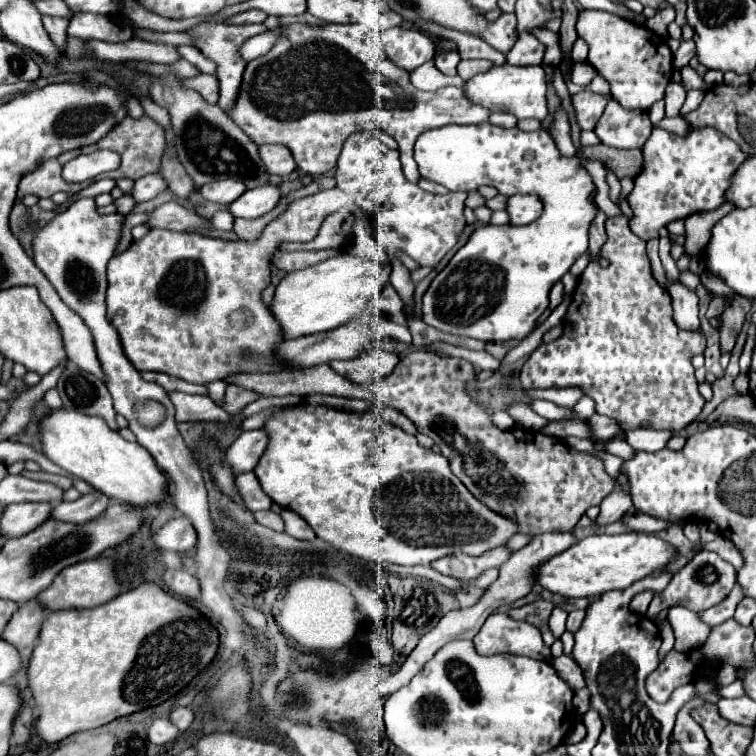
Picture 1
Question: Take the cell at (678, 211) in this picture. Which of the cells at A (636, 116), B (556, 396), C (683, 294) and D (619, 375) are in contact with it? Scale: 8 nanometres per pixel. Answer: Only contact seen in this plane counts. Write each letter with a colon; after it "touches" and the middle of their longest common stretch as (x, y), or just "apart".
A: touches (647, 139)
B: apart
C: apart
D: touches (635, 233)

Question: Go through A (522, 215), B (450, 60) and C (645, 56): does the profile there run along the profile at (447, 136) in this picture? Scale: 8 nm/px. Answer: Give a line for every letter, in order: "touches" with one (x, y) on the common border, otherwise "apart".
A: touches (534, 195)
B: apart
C: apart

